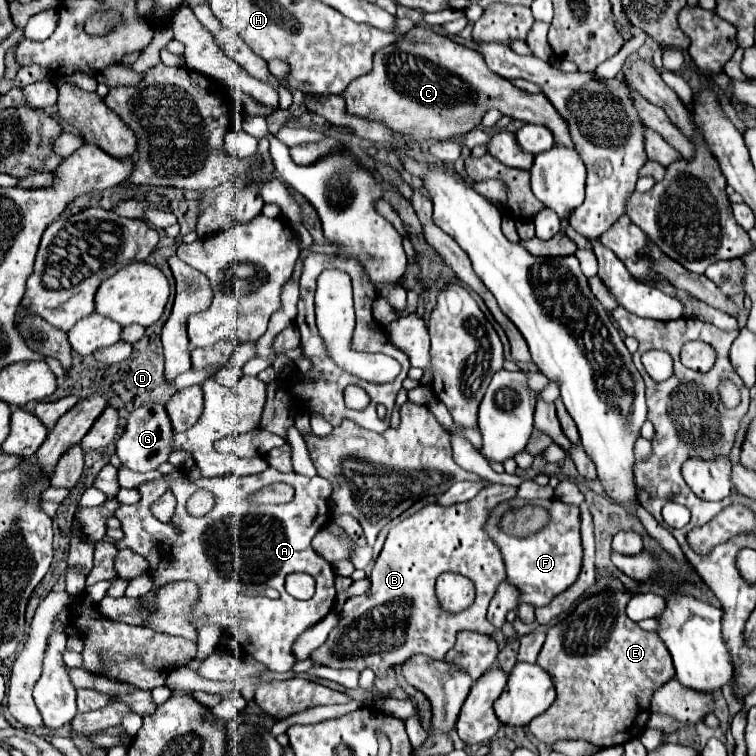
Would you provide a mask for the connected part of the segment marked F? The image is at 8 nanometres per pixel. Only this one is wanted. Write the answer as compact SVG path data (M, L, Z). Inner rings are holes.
M558 498L536 500L536 504L542 504L550 510L550 524L536 536L528 536L528 538L508 536L498 526L496 528L488 526L488 522L486 522L486 530L500 548L508 574L506 580L514 588L518 588L520 604L530 604L534 608L540 608L540 606L548 606L554 596L558 596L576 582L582 566L582 544L580 544L578 506L564 504Z

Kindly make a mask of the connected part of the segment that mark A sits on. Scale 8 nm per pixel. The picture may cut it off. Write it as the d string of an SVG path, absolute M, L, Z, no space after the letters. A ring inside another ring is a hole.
M268 468L260 474L252 474L252 476L238 476L238 474L226 474L226 476L216 476L216 478L198 478L194 482L188 482L184 478L182 470L164 474L158 480L146 482L142 486L138 486L138 492L142 494L142 500L134 506L126 506L120 504L118 510L114 512L114 516L122 522L122 530L124 530L124 540L116 542L116 548L128 548L136 554L140 554L142 558L148 560L148 574L152 576L154 584L152 590L140 600L140 608L136 610L136 614L128 614L122 618L116 618L116 622L124 622L124 624L134 624L134 626L146 626L146 620L156 612L156 590L162 588L164 584L176 582L176 580L188 580L194 582L198 586L198 598L192 606L192 624L196 630L200 630L204 624L214 624L222 630L222 636L218 640L218 644L222 648L230 646L230 638L232 640L242 640L242 650L238 648L238 652L242 654L250 654L252 658L256 658L258 662L262 662L268 670L274 672L288 672L292 668L292 664L296 662L294 654L292 654L292 644L294 640L310 626L314 626L316 622L320 622L334 606L334 570L332 564L326 562L320 554L316 554L310 546L312 538L316 532L320 532L328 522L330 522L330 494L332 494L332 484L328 484L328 480L314 476L302 476L296 472L290 474L282 474L274 468ZM272 484L290 484L294 488L294 498L288 504L254 504L250 502L250 498L262 490L264 486L272 486ZM198 488L208 488L216 502L214 508L200 518L194 518L186 512L186 500L194 494L194 490ZM164 492L172 492L178 500L176 504L176 512L170 524L162 524L160 520L156 520L150 512L150 506L164 494ZM182 526L182 534L176 534L176 528ZM292 572L306 572L316 580L316 594L310 600L294 600L290 594L286 594L284 590L284 578ZM266 590L276 590L278 598L270 598L266 594Z

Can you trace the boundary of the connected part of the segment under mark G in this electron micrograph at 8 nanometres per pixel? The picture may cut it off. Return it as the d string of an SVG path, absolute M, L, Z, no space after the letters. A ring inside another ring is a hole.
M146 404L130 412L128 424L124 434L116 442L116 454L124 466L136 472L156 470L162 462L168 460L172 452L172 426L168 424L168 414L164 412L162 404Z

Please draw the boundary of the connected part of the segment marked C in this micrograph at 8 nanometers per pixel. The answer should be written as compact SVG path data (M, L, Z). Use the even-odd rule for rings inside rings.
M414 26L400 42L380 48L374 54L372 72L352 80L342 98L350 116L382 122L394 132L414 136L418 142L450 140L470 132L490 108L496 108L504 116L546 126L556 142L574 148L568 126L542 92L528 94L518 90L510 80L494 74L480 54L430 28Z

